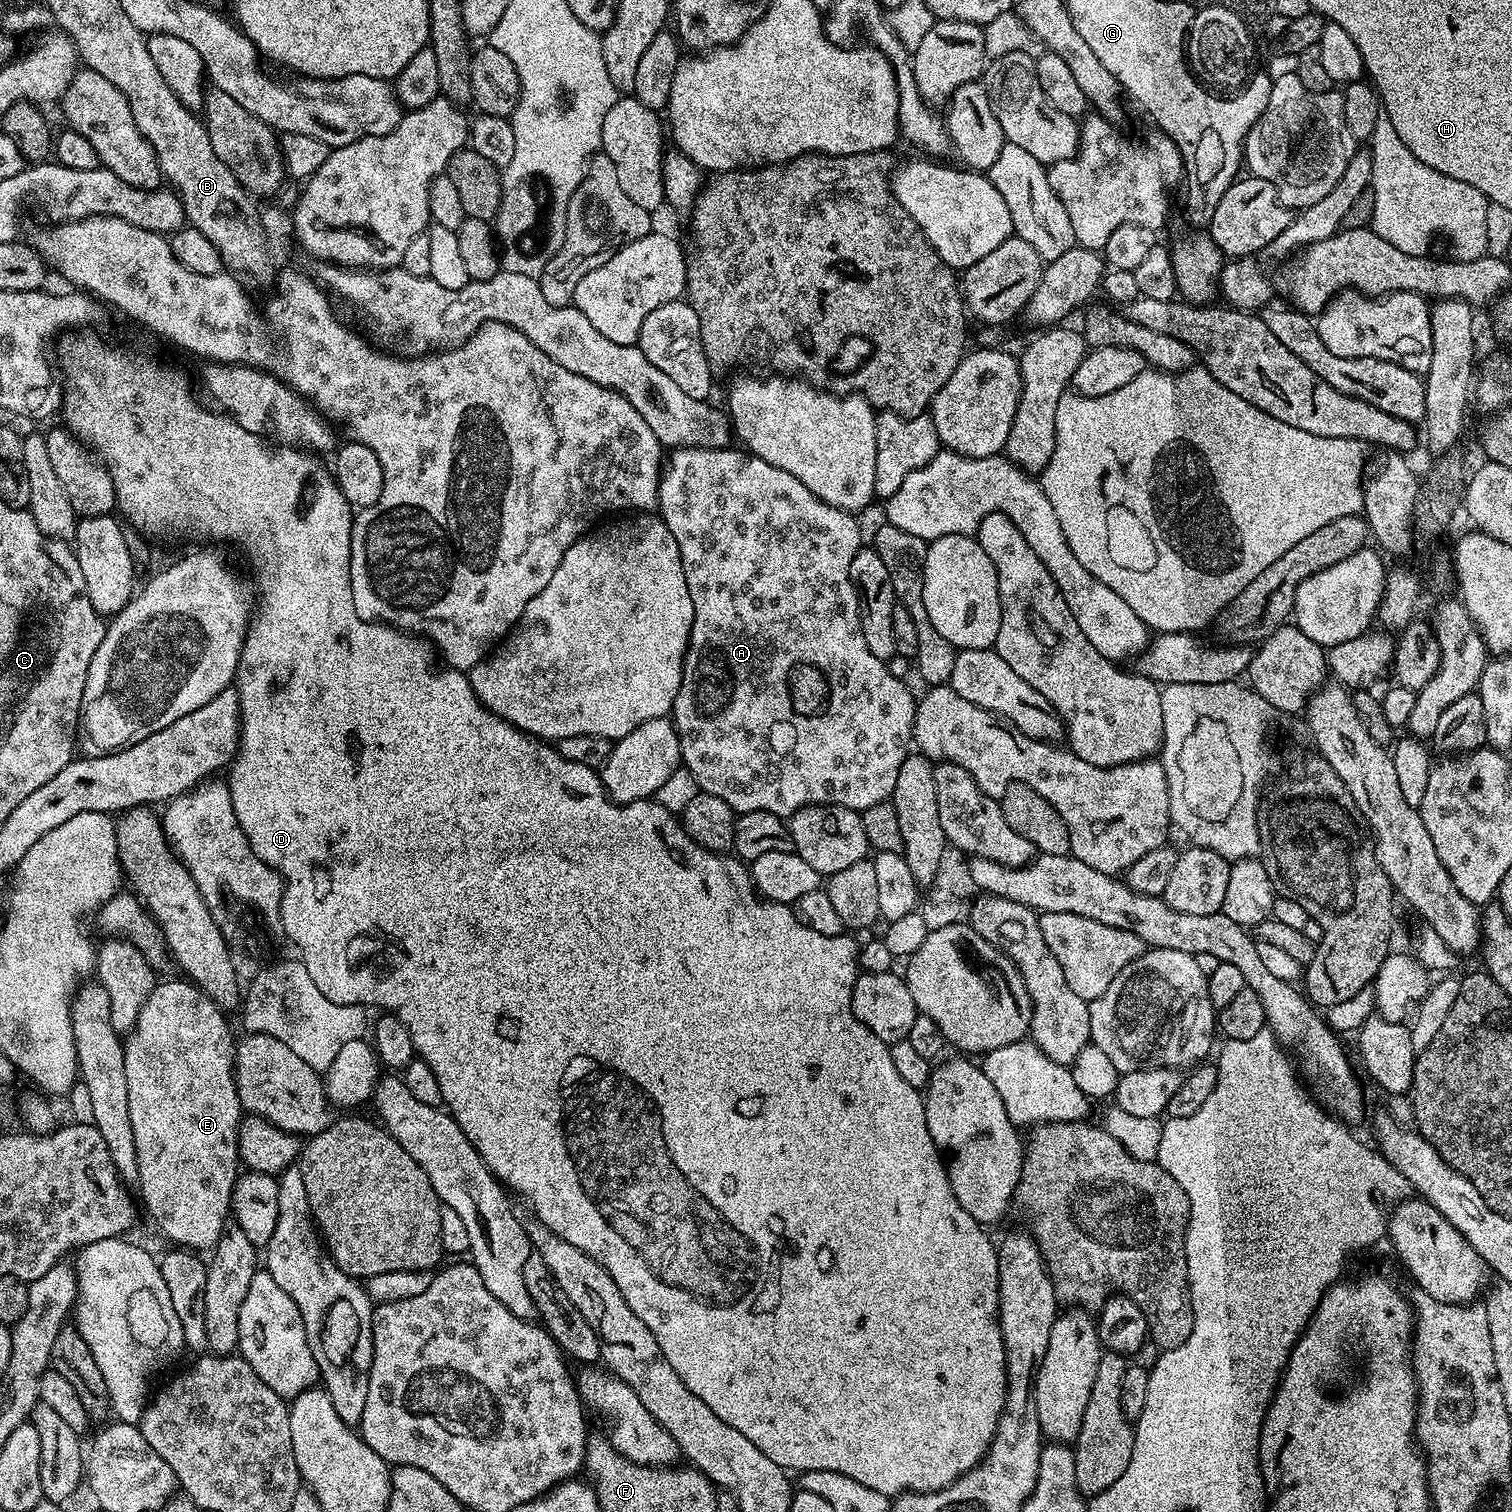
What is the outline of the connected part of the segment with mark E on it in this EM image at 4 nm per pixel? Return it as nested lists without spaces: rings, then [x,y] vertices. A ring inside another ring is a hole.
[[[179,979],[157,983],[138,1014],[136,1027],[122,1044],[130,1130],[136,1151],[135,1183],[140,1184],[140,1196],[166,1239],[184,1250],[212,1250],[225,1230],[232,1185],[238,1175],[236,1134],[242,1109],[236,1093],[234,1039],[228,1033],[220,1005],[195,984]]]

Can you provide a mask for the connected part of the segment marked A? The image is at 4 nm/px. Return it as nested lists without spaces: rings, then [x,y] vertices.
[[[735,447],[673,448],[667,453],[660,469],[660,489],[656,499],[658,515],[670,530],[670,534],[674,534],[674,542],[678,542],[678,554],[682,554],[682,570],[686,570],[686,587],[690,589],[690,602],[694,602],[694,622],[690,630],[688,649],[684,655],[684,669],[678,686],[678,694],[674,698],[670,713],[672,725],[676,728],[676,733],[680,739],[681,765],[694,778],[699,791],[722,798],[722,802],[726,802],[732,807],[733,812],[737,814],[742,812],[769,812],[775,816],[787,818],[793,816],[798,809],[805,808],[811,804],[833,804],[839,808],[849,808],[858,813],[865,812],[870,806],[878,806],[892,799],[892,791],[897,781],[898,770],[901,769],[903,760],[910,755],[910,745],[913,743],[912,727],[914,726],[918,700],[908,689],[903,679],[890,674],[885,661],[874,658],[874,654],[870,654],[870,650],[866,646],[866,638],[862,638],[860,603],[856,597],[856,588],[850,578],[850,562],[854,558],[856,551],[862,547],[860,524],[856,521],[859,519],[851,512],[843,512],[840,508],[835,508],[826,502],[822,502],[810,490],[806,490],[806,486],[802,486],[802,482],[798,482],[798,478],[794,478],[794,474],[786,474],[786,470],[778,470],[778,466],[770,466],[770,462],[752,455],[747,450],[741,450],[739,447],[736,447],[736,449]]]

